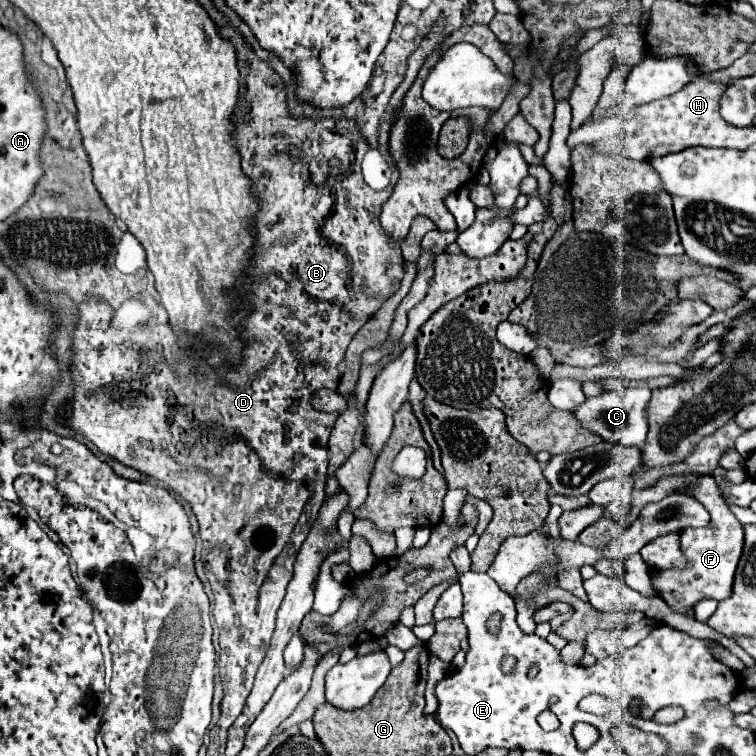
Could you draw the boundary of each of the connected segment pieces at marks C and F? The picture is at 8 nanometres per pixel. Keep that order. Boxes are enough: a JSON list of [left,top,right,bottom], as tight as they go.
[[575,388,651,446],[653,476,743,614]]

